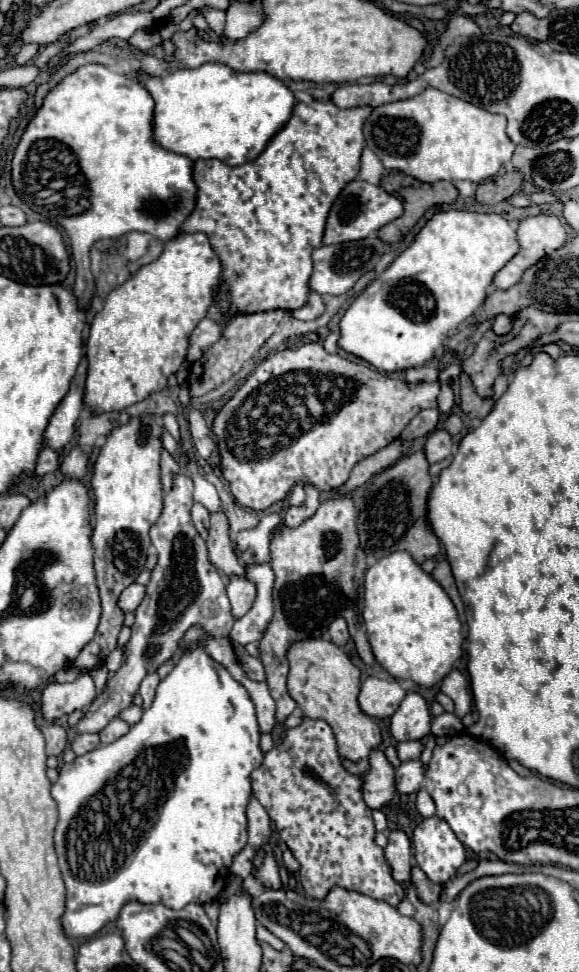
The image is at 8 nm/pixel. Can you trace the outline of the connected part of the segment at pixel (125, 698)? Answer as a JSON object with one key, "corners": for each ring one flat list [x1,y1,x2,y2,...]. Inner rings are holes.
{"corners":[[178,474,174,478,174,486,168,494,164,494,164,508,160,518,154,522,150,528,150,538,152,544,158,550,158,564,152,570,150,582,146,586,146,596,142,604,136,610,136,622,132,624,132,636,128,644,124,646,124,662,120,670,108,678,108,684,100,696,90,704,88,712,84,718,78,722,76,730,78,732,100,732,112,718,120,714,126,706,132,704,132,696,138,692,138,686,144,676,150,672,156,672,158,666,162,666,166,660,170,660,176,650,180,648,180,642,184,634,192,626,204,628,208,634,204,640,200,640,200,646,228,672,244,684,248,690,254,706,256,706,256,718,258,718,258,728,262,734,268,734,276,726,276,704,268,692,266,682,254,682,250,680,242,666,236,660,232,642,230,642,230,630,234,624,234,618,230,614,230,602,226,596,226,588,222,582,222,576,218,570,210,564,208,554,206,554,206,542,200,538,196,532,192,518,190,518,190,508,194,504,192,500,194,484,192,478,186,474]]}

